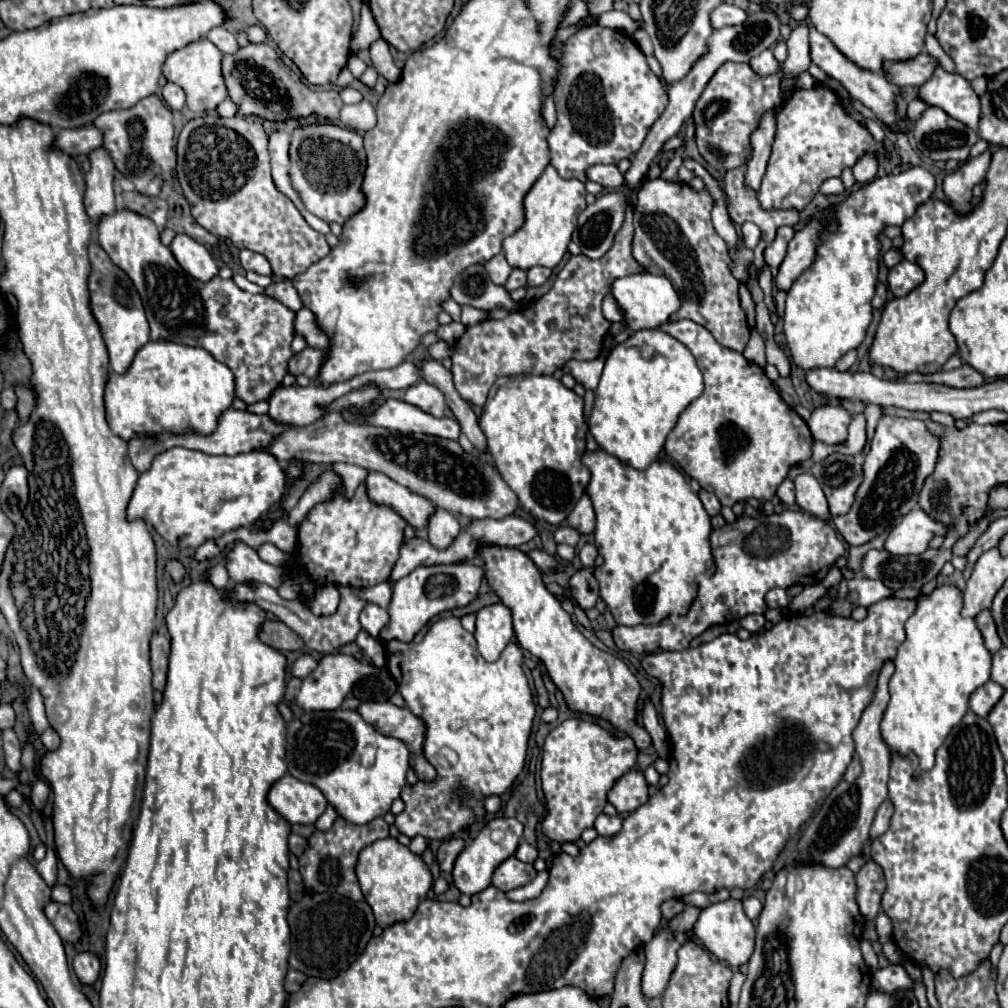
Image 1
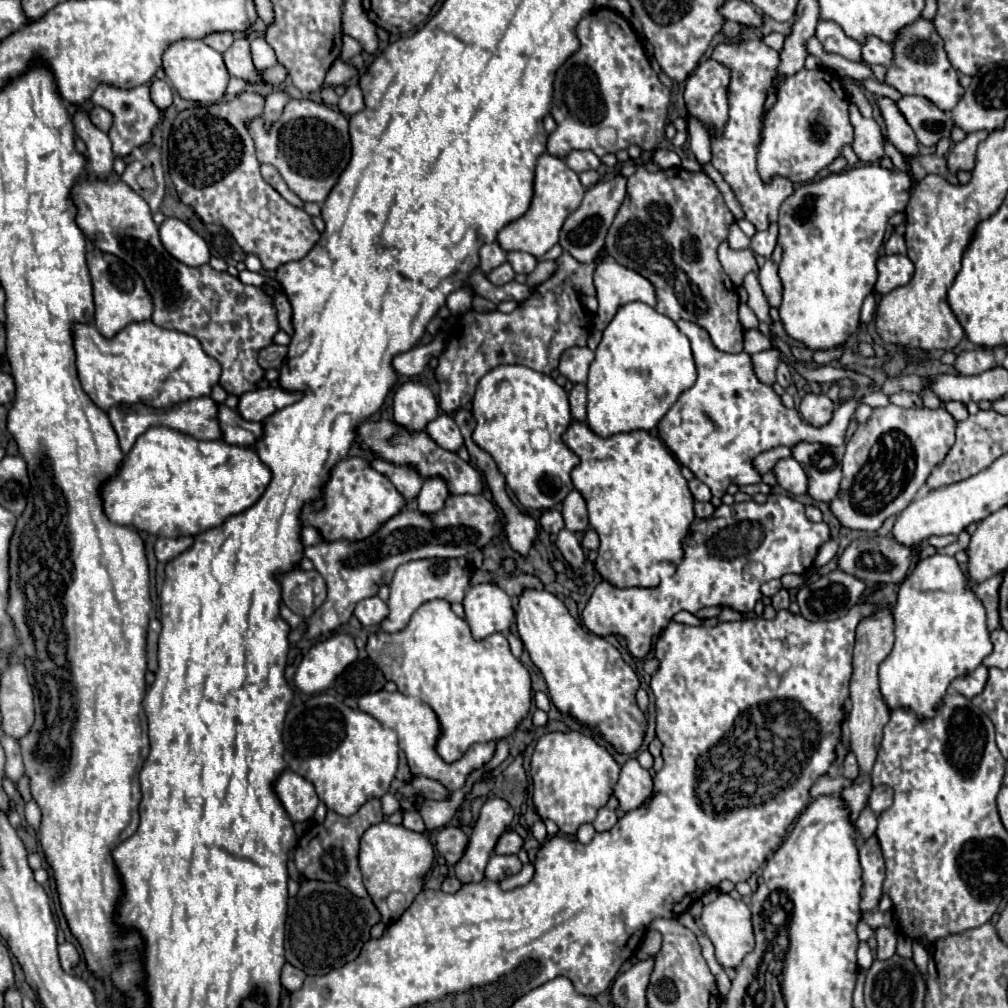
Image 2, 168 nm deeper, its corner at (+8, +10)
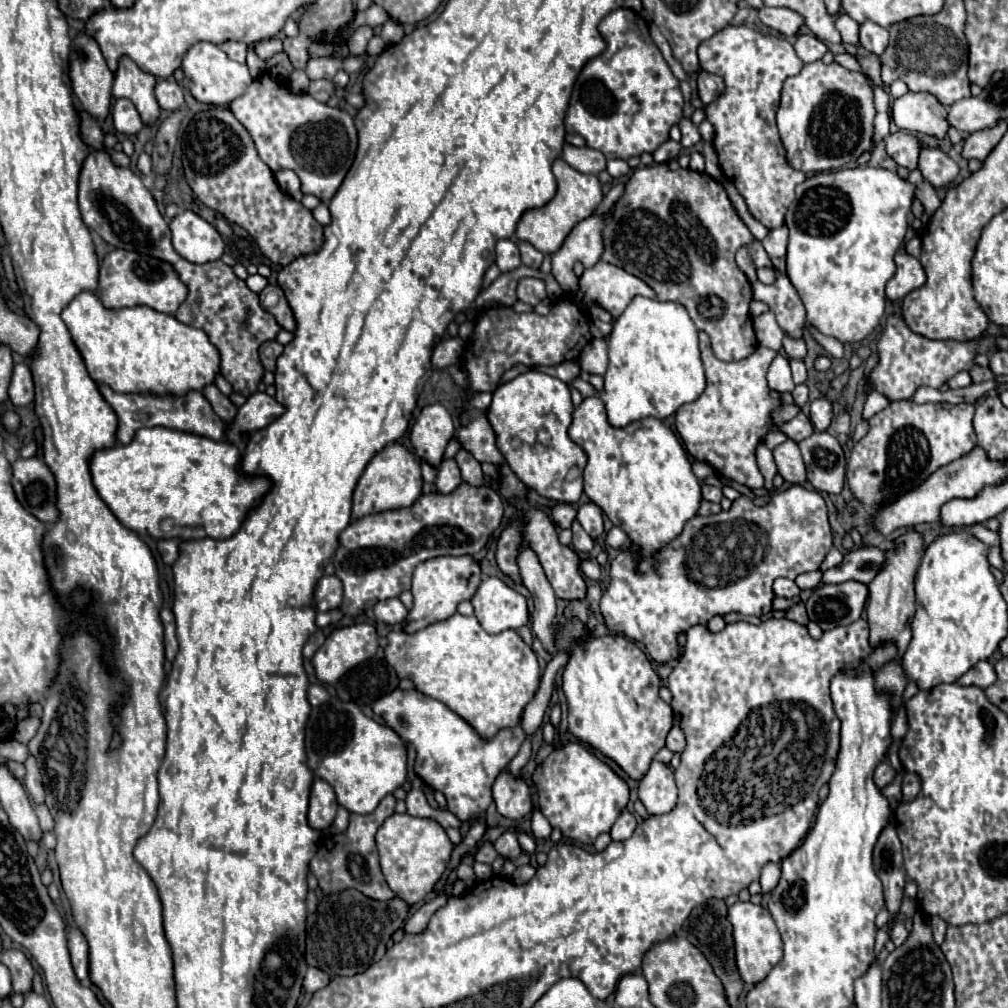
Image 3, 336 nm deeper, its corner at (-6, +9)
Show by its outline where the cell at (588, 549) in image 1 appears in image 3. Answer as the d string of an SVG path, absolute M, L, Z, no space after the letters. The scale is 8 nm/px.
M612 527L606 535L606 543L614 549L624 549L624 547L630 545L630 537L620 527Z

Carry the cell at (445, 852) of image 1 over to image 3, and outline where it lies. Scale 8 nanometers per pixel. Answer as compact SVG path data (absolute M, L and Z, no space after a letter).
M484 843L484 845L480 845L480 847L476 849L476 855L474 855L476 861L480 861L480 863L488 863L488 865L490 865L496 857L498 857L498 853L496 853L496 849L494 849L492 843Z

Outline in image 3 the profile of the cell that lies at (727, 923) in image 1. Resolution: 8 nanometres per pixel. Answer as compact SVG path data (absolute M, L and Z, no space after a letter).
M738 901L728 909L728 919L734 927L734 947L736 947L736 965L738 971L748 985L756 985L770 973L770 969L782 959L782 939L778 933L778 927L774 925L774 919L770 911L762 905L754 903L742 903Z

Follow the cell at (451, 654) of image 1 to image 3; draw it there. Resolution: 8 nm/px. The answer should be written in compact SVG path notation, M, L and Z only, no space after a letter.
M456 613L450 619L428 625L412 635L406 631L390 631L386 639L386 661L396 669L398 677L402 679L408 675L418 691L448 705L484 739L492 739L504 727L518 725L524 707L530 703L540 685L540 665L532 647L526 645L516 631L502 631L498 635L486 633L474 615L466 617Z

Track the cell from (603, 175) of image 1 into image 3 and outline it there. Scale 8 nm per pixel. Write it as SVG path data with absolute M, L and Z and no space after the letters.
M566 143L562 149L562 159L574 169L578 169L580 173L598 175L600 171L606 169L606 157L600 151L590 147L574 147Z

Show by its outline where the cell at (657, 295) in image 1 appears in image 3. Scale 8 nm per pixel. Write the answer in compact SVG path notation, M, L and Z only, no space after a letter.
M598 261L594 267L586 269L578 279L578 293L584 303L596 303L606 309L614 319L622 315L626 305L636 297L656 299L654 291L638 277L626 273L624 269Z

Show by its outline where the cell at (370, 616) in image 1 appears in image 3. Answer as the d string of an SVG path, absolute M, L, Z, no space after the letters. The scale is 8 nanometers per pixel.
M386 599L376 603L374 615L378 621L384 621L386 625L400 625L406 619L408 609L402 605L400 599Z

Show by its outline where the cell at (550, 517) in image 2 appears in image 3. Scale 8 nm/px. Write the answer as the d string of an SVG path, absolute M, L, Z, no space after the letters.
M560 503L552 509L552 519L560 529L570 529L572 521L576 519L576 507L568 503Z

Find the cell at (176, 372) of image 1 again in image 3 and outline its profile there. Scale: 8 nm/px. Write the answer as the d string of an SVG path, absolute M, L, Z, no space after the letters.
M82 291L76 295L66 309L62 311L62 321L66 323L72 341L82 355L82 361L88 369L88 375L96 383L106 383L118 393L174 393L184 395L186 391L202 391L206 385L214 383L216 373L220 371L218 349L208 341L202 329L180 323L174 315L154 311L146 305L124 307L124 309L106 309L100 301L100 291Z

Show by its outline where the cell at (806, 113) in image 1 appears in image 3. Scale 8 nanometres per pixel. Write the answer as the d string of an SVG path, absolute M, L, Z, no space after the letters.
M814 61L784 81L776 123L788 163L804 173L820 173L854 163L864 151L874 147L874 117L874 89L864 73L850 71L838 63L824 65Z

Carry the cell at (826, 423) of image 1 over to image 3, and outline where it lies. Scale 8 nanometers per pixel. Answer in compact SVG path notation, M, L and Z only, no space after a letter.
M816 399L810 403L810 421L818 431L826 431L832 421L832 403L828 399Z

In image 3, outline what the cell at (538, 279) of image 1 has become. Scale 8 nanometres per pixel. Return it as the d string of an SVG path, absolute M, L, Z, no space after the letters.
M520 241L518 243L518 249L520 249L520 255L522 255L522 263L524 265L530 265L532 269L538 269L540 267L544 255L538 249L534 249L528 241Z

